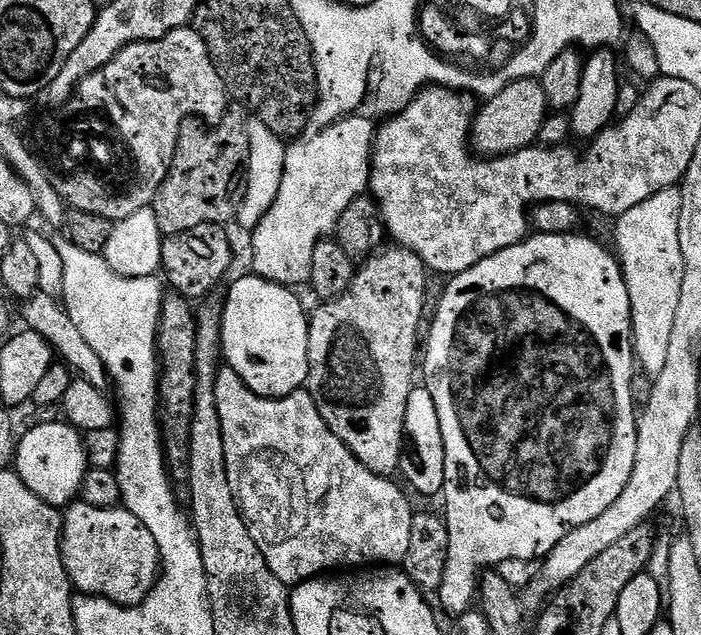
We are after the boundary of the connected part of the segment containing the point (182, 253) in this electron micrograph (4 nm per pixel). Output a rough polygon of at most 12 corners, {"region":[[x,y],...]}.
{"region":[[223,224],[165,236],[167,287],[200,302],[232,268]]}

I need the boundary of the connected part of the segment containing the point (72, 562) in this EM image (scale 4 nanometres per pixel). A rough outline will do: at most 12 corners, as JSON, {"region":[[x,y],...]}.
{"region":[[73,502],[60,549],[77,593],[133,608],[162,571],[127,508]]}

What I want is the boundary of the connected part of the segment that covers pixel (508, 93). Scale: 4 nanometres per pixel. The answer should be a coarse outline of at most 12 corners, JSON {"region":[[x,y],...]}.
{"region":[[536,78],[483,101],[471,147],[509,156],[539,141],[550,114]]}

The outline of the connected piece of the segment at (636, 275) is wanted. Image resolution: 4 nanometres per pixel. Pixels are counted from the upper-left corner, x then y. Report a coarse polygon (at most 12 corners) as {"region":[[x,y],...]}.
{"region":[[679,187],[615,221],[634,360],[666,367],[682,295]]}

